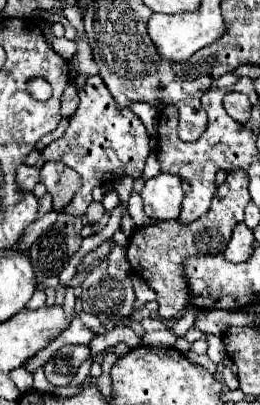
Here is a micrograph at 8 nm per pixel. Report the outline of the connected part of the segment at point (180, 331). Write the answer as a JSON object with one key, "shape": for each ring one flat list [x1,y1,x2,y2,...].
{"shape":[[187,309,187,313,185,313,185,315,181,317,181,321,177,323,177,327,171,327,171,331,175,333,175,337,183,337,183,335,193,327,195,315,199,315,197,309]]}

